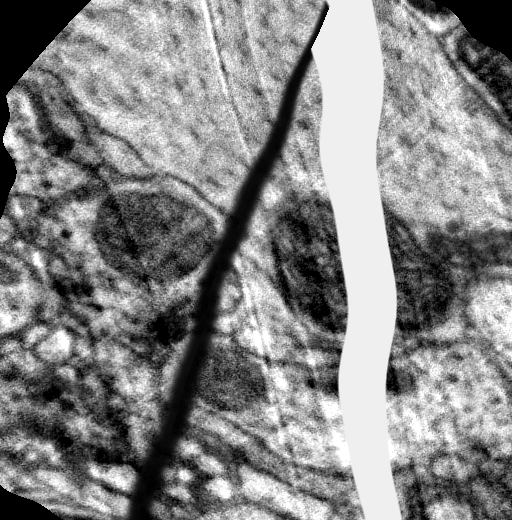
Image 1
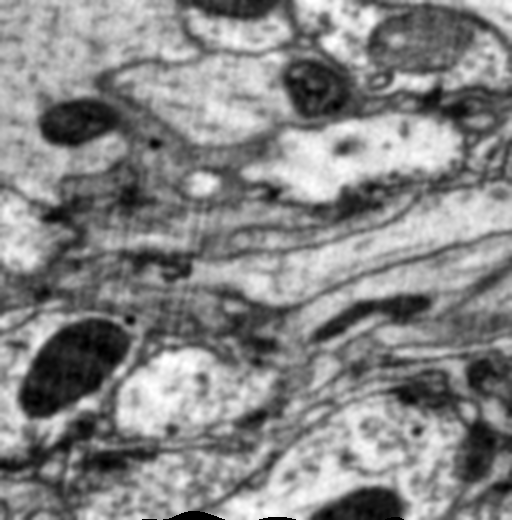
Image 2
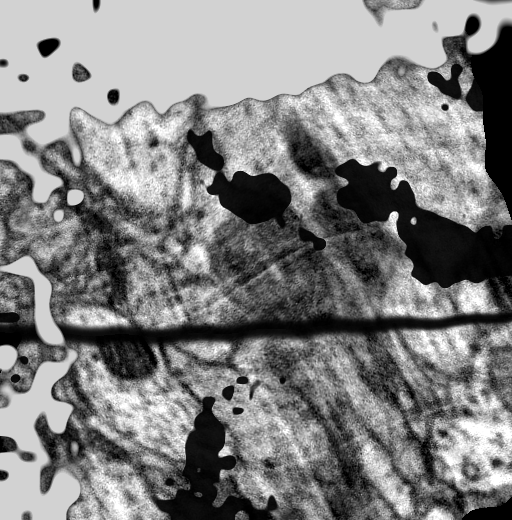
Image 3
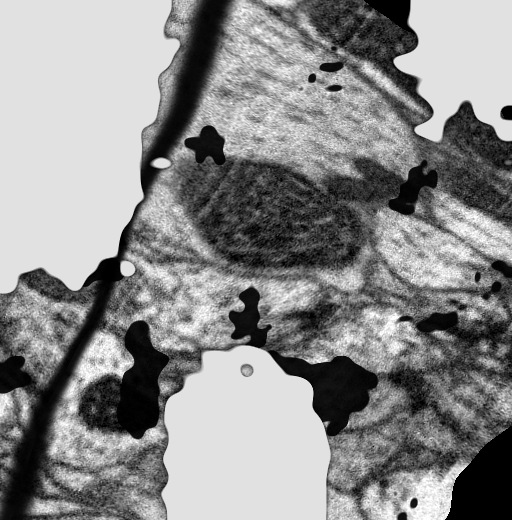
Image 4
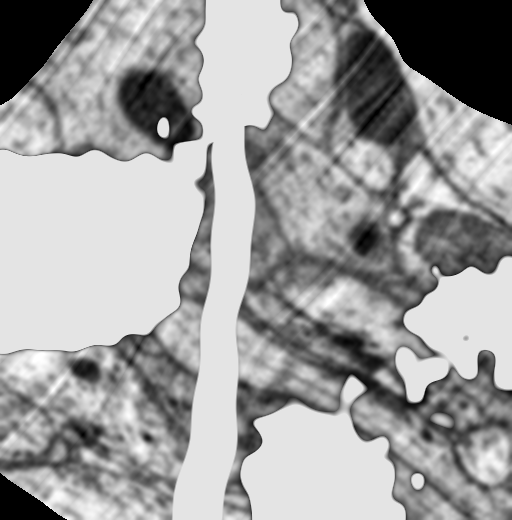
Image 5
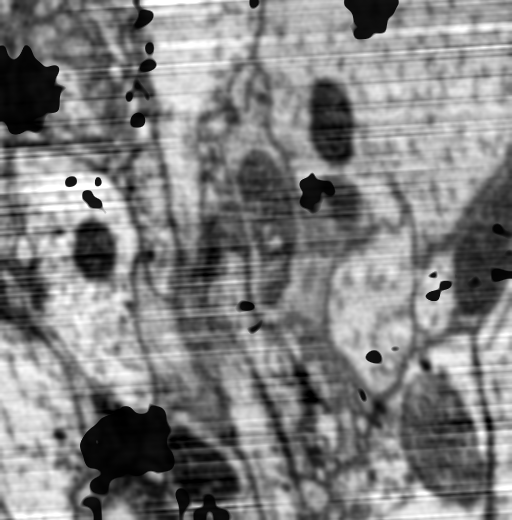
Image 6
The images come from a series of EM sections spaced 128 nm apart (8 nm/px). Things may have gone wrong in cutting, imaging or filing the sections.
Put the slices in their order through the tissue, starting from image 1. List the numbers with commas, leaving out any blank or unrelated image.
1, 4, 3, 6, 5, 2

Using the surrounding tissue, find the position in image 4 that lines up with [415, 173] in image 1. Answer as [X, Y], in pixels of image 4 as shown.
[303, 137]

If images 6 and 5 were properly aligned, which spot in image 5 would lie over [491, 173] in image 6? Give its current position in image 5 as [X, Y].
[348, 55]

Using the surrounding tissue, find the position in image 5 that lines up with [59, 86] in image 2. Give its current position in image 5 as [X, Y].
[150, 43]

